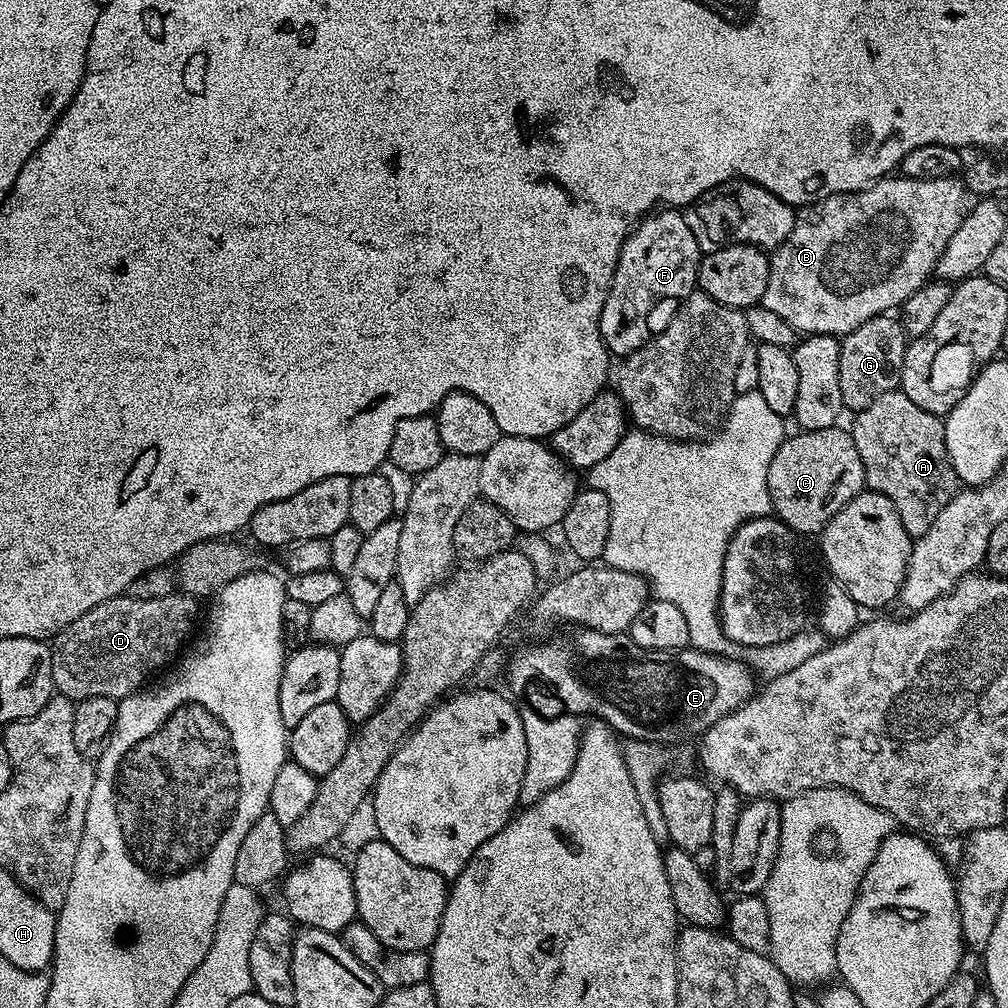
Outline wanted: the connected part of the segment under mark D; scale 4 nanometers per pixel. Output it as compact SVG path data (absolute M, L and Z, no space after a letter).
M177 590L166 598L134 598L127 594L112 596L94 606L94 610L86 610L78 622L70 622L70 626L66 626L51 641L53 689L73 702L95 696L119 702L133 696L151 681L148 679L159 668L167 669L177 659L176 651L187 642L196 624L196 615L200 612L196 604L199 604L197 597Z

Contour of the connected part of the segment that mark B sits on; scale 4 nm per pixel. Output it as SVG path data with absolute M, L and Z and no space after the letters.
M892 174L869 184L861 192L843 192L822 198L799 209L794 230L771 253L770 278L762 307L786 318L800 334L817 336L849 336L862 322L899 309L900 305L935 273L938 258L954 230L964 221L966 189L956 176L933 176L930 180Z

